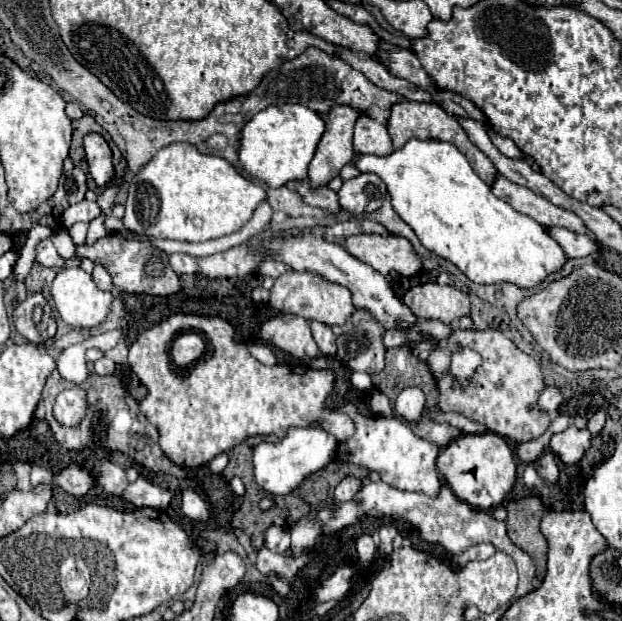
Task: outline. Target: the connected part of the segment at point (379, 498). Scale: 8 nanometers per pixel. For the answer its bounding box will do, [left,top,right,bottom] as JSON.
[318,481,534,599]

